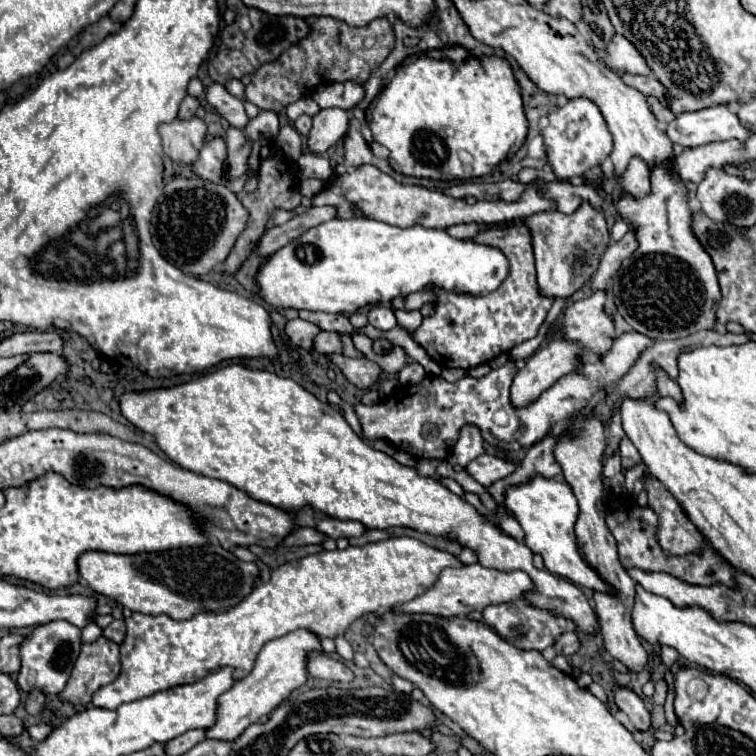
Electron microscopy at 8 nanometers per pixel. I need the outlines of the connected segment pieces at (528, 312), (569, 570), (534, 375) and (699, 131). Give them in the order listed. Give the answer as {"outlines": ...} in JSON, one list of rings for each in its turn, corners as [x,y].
{"outlines":[[[[493,227],[485,233],[479,233],[475,239],[483,239],[483,243],[495,243],[495,247],[507,251],[507,259],[511,259],[511,275],[503,287],[483,297],[435,291],[435,315],[423,319],[413,339],[441,367],[473,369],[481,363],[487,363],[495,355],[509,351],[527,339],[533,339],[553,303],[553,299],[543,299],[543,295],[539,295],[539,287],[535,287],[535,259],[531,255],[531,235],[527,235],[527,227]]],[[[535,475],[521,485],[507,487],[503,493],[503,503],[505,509],[511,511],[519,521],[519,525],[523,527],[527,547],[543,557],[543,563],[551,573],[567,577],[569,581],[581,587],[589,587],[593,591],[607,591],[607,583],[603,583],[603,579],[599,579],[599,575],[595,575],[595,571],[587,567],[587,563],[577,551],[573,525],[575,525],[575,515],[579,515],[579,507],[567,483],[559,479],[547,479],[543,475]]],[[[557,339],[549,341],[533,357],[529,357],[525,367],[521,371],[517,371],[517,375],[513,377],[513,385],[511,385],[511,403],[513,403],[513,407],[519,409],[519,407],[531,405],[557,379],[561,379],[561,377],[569,375],[571,371],[575,371],[575,367],[579,363],[583,363],[583,359],[585,359],[585,351],[575,341],[557,341]]],[[[715,105],[693,113],[681,113],[667,127],[667,137],[681,147],[699,147],[713,141],[737,139],[745,143],[751,131],[745,129],[727,105]]]]}

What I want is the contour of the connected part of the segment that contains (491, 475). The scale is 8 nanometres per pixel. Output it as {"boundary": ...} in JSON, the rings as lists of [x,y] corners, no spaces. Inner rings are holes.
{"boundary":[[[483,453],[479,455],[477,459],[473,459],[465,471],[477,481],[481,483],[483,487],[489,487],[493,485],[495,481],[499,479],[505,479],[507,475],[511,475],[515,471],[515,465],[509,463],[509,461],[503,461],[501,457],[497,455],[491,455],[491,453]]]}

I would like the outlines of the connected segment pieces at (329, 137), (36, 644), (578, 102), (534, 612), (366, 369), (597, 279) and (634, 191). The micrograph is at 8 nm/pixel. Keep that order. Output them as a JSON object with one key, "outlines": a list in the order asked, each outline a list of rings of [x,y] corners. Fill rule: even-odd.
{"outlines":[[[[333,107],[333,109],[321,109],[321,113],[313,117],[313,129],[311,129],[309,137],[307,137],[307,149],[311,153],[325,153],[329,147],[333,147],[337,141],[341,141],[345,137],[347,127],[349,127],[349,115],[347,115],[347,111],[337,109],[337,107]]],[[[67,621],[47,623],[37,627],[19,649],[21,649],[21,671],[17,677],[19,687],[23,691],[39,689],[47,695],[61,693],[71,675],[71,667],[75,665],[75,659],[79,657],[81,651],[81,631]]],[[[571,99],[565,107],[555,107],[547,119],[549,119],[549,125],[541,131],[541,137],[547,149],[547,163],[553,167],[557,181],[567,181],[575,175],[583,175],[589,169],[601,165],[609,157],[613,149],[611,133],[607,131],[607,123],[601,111],[589,99]],[[571,123],[575,123],[575,127],[579,125],[579,131],[575,133],[575,137],[567,135],[567,127]]],[[[525,601],[487,605],[481,615],[483,615],[483,623],[487,627],[491,627],[499,637],[503,637],[507,643],[511,643],[523,651],[543,651],[543,649],[551,647],[555,643],[555,639],[567,629],[565,619],[557,619],[547,611],[539,611]]],[[[329,355],[341,373],[359,389],[369,389],[379,379],[379,365],[369,359],[351,359],[345,355]]],[[[631,229],[625,233],[625,237],[621,241],[611,243],[601,257],[597,273],[591,279],[591,289],[605,289],[609,279],[619,271],[623,259],[627,259],[635,251],[635,247],[637,247],[637,239]]],[[[631,159],[627,171],[623,173],[621,179],[613,177],[613,179],[607,179],[605,177],[605,183],[603,183],[603,189],[607,193],[619,193],[619,191],[627,191],[629,195],[647,195],[647,191],[651,191],[651,185],[649,185],[649,173],[651,169],[647,167],[647,163],[643,163],[643,159]]]]}

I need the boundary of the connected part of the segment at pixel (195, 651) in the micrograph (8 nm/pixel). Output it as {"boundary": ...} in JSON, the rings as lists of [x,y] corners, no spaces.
{"boundary":[[[395,537],[379,543],[367,543],[363,547],[347,547],[343,551],[341,549],[321,551],[305,559],[285,563],[271,571],[271,579],[267,583],[255,587],[237,607],[225,613],[203,611],[185,621],[175,621],[169,615],[153,617],[153,615],[133,613],[125,621],[127,637],[125,643],[120,645],[121,673],[113,683],[103,685],[95,691],[93,705],[103,709],[117,709],[123,703],[149,697],[157,691],[165,691],[169,687],[183,683],[193,683],[213,671],[219,671],[221,667],[233,667],[235,679],[243,679],[253,669],[255,657],[267,641],[283,637],[285,633],[291,633],[295,629],[315,631],[321,639],[337,637],[345,633],[345,629],[361,615],[375,613],[379,607],[381,611],[387,611],[395,607],[395,603],[405,603],[407,599],[421,595],[423,591],[427,591],[427,587],[431,587],[431,583],[435,583],[439,571],[443,571],[445,567],[461,567],[461,563],[453,555],[447,555],[445,551],[437,551],[417,539]]]}

